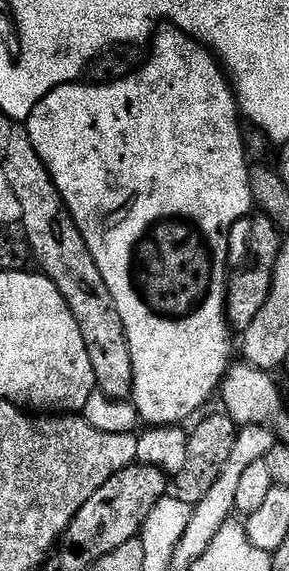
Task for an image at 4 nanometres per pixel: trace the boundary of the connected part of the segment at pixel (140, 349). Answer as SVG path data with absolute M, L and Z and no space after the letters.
M173 25L163 26L153 36L153 43L154 48L151 49L150 55L148 51L148 58L133 75L115 83L100 83L89 85L90 87L85 87L85 82L82 81L65 83L64 86L48 93L34 106L34 111L29 119L25 120L24 126L26 132L30 134L36 153L40 153L40 161L44 161L60 197L66 202L71 217L76 221L96 261L96 269L100 269L100 277L104 277L104 285L108 285L108 293L112 293L112 301L122 318L132 353L134 370L132 402L138 411L138 418L150 427L173 427L185 424L185 419L193 420L199 414L197 411L213 395L215 398L227 371L232 366L230 354L233 351L235 354L236 347L235 344L234 347L230 344L232 328L226 321L228 282L226 266L230 263L229 231L233 229L234 223L240 222L242 218L245 220L251 214L252 200L250 167L244 142L244 127L240 122L238 100L221 62L215 58L209 47L202 46L198 40L191 39Z

